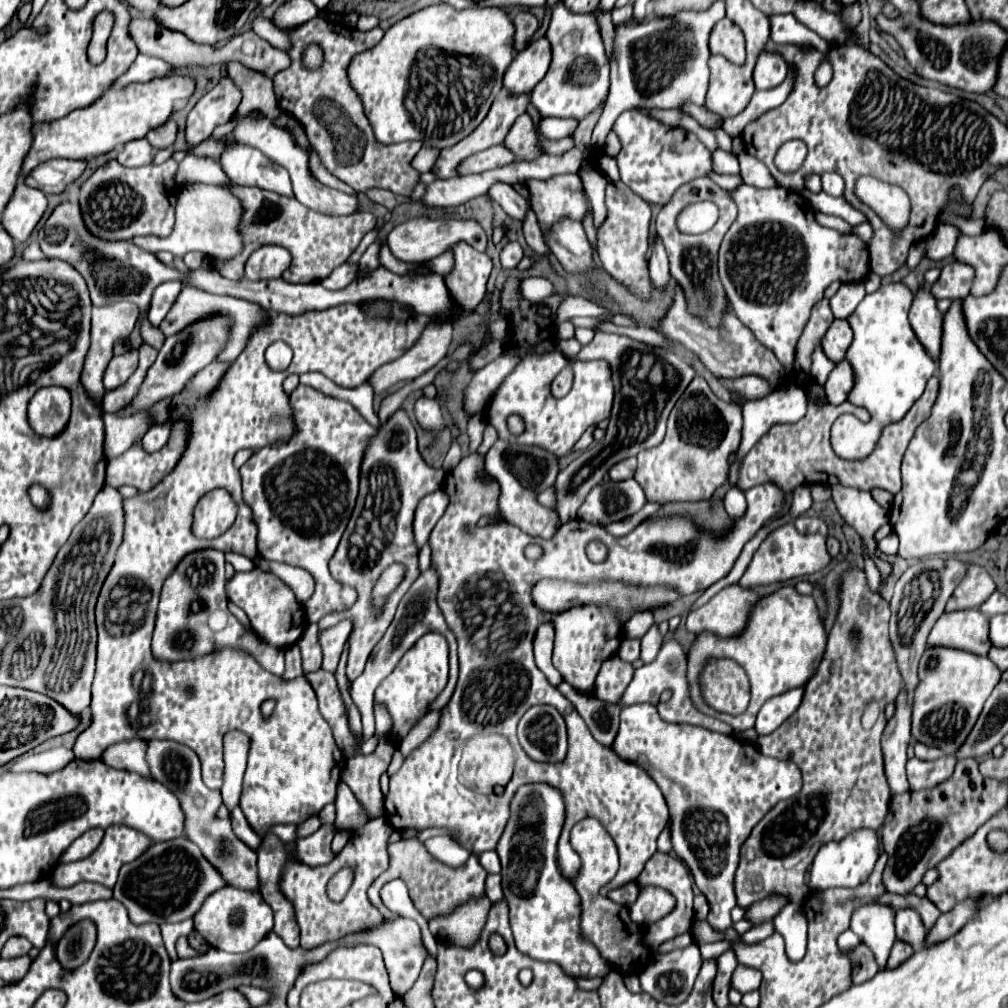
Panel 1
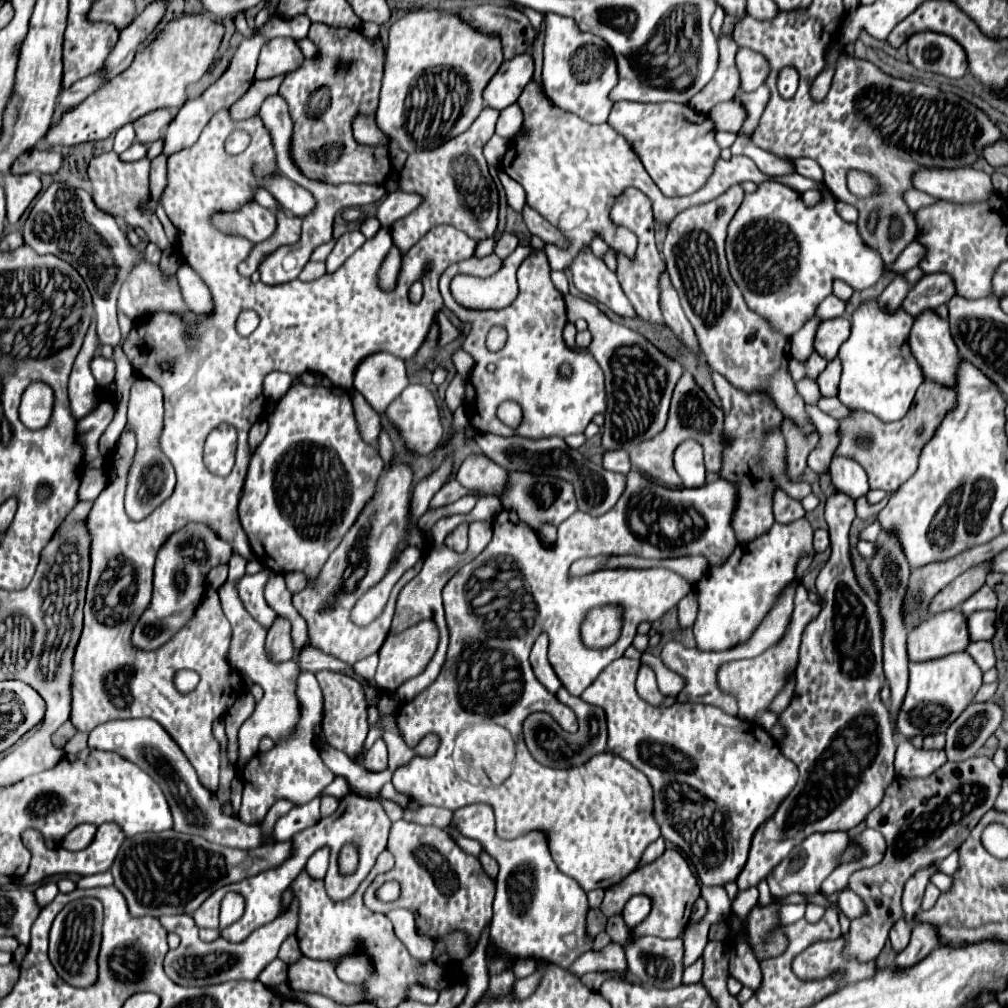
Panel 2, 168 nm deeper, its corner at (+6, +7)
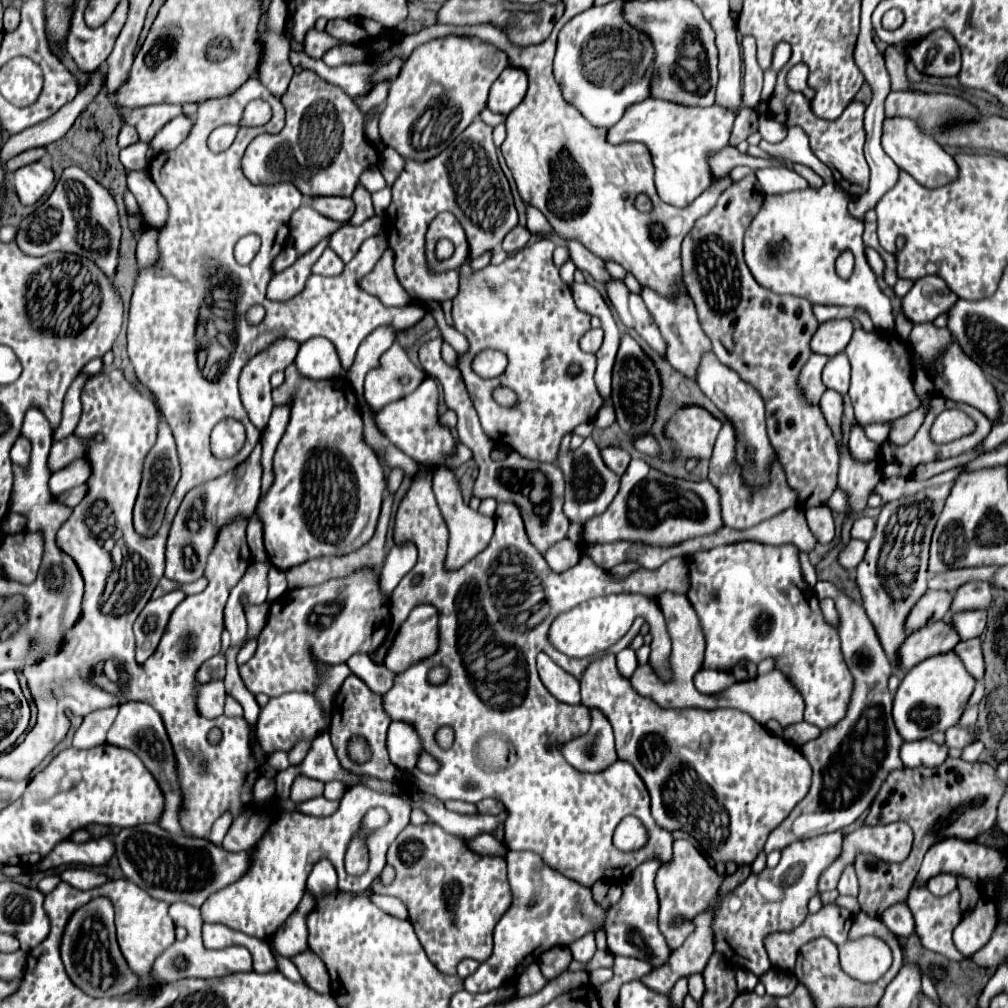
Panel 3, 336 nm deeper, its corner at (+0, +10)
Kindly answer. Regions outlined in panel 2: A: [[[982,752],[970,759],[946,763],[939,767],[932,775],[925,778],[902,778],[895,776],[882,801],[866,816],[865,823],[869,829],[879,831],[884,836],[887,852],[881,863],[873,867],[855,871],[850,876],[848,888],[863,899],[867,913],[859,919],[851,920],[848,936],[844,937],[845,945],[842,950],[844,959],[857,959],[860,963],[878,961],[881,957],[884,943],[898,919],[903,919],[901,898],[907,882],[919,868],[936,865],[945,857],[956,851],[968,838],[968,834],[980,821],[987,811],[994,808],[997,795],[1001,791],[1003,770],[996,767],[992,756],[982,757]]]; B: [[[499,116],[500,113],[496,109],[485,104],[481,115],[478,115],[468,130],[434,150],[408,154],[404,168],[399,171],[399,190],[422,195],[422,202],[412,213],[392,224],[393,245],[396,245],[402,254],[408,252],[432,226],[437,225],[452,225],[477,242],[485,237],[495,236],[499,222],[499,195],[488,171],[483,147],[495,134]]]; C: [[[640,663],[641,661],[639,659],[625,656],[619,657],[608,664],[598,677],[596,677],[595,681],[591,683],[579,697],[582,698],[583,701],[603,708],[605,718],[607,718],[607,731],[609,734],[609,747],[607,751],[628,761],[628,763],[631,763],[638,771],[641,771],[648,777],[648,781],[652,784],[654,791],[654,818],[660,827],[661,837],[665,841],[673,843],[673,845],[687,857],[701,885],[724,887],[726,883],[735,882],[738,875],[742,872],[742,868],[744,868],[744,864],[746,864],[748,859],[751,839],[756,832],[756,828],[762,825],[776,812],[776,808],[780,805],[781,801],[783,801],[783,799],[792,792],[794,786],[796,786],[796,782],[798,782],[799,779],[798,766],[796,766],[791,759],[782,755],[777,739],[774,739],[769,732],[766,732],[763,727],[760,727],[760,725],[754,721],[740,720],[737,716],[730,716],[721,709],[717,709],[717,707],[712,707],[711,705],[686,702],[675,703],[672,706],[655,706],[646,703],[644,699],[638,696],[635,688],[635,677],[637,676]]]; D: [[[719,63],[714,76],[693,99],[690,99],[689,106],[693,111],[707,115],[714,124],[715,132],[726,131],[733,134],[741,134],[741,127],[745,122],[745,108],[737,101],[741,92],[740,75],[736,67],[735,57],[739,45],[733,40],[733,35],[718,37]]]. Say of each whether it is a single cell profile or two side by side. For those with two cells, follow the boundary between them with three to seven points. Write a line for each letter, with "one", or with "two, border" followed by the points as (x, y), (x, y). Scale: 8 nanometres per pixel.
A: one
B: one
C: one
D: two, border (736, 98), (717, 103), (707, 114)

